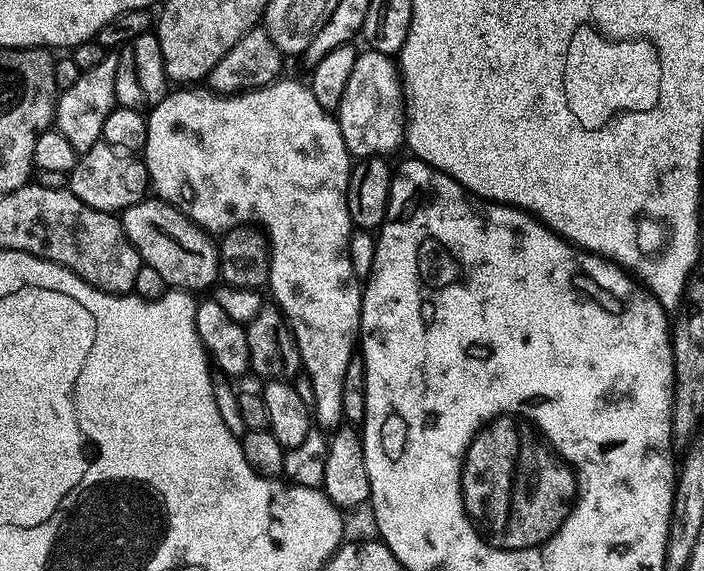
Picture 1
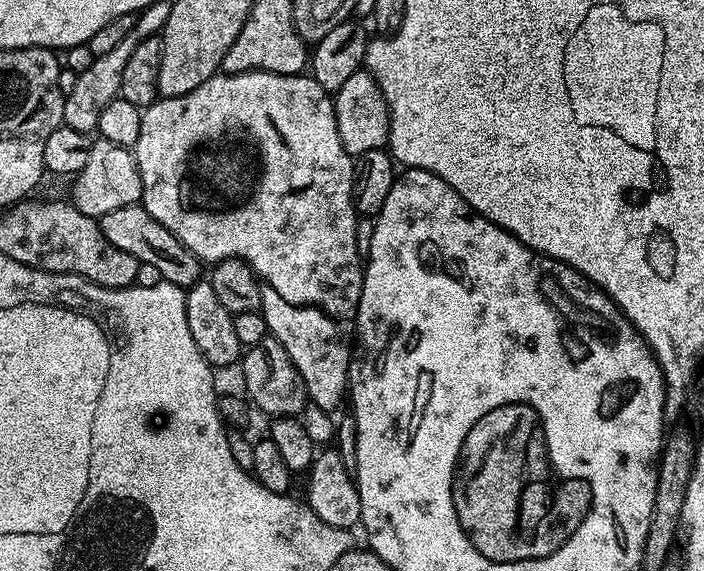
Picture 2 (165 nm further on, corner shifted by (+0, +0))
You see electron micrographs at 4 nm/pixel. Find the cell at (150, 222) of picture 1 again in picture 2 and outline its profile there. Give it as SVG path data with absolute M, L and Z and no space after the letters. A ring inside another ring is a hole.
M139 203L112 210L105 216L99 217L99 221L102 234L106 234L106 242L114 242L118 250L126 250L126 254L134 254L134 258L142 263L155 265L167 283L177 284L187 290L201 279L202 261Z

